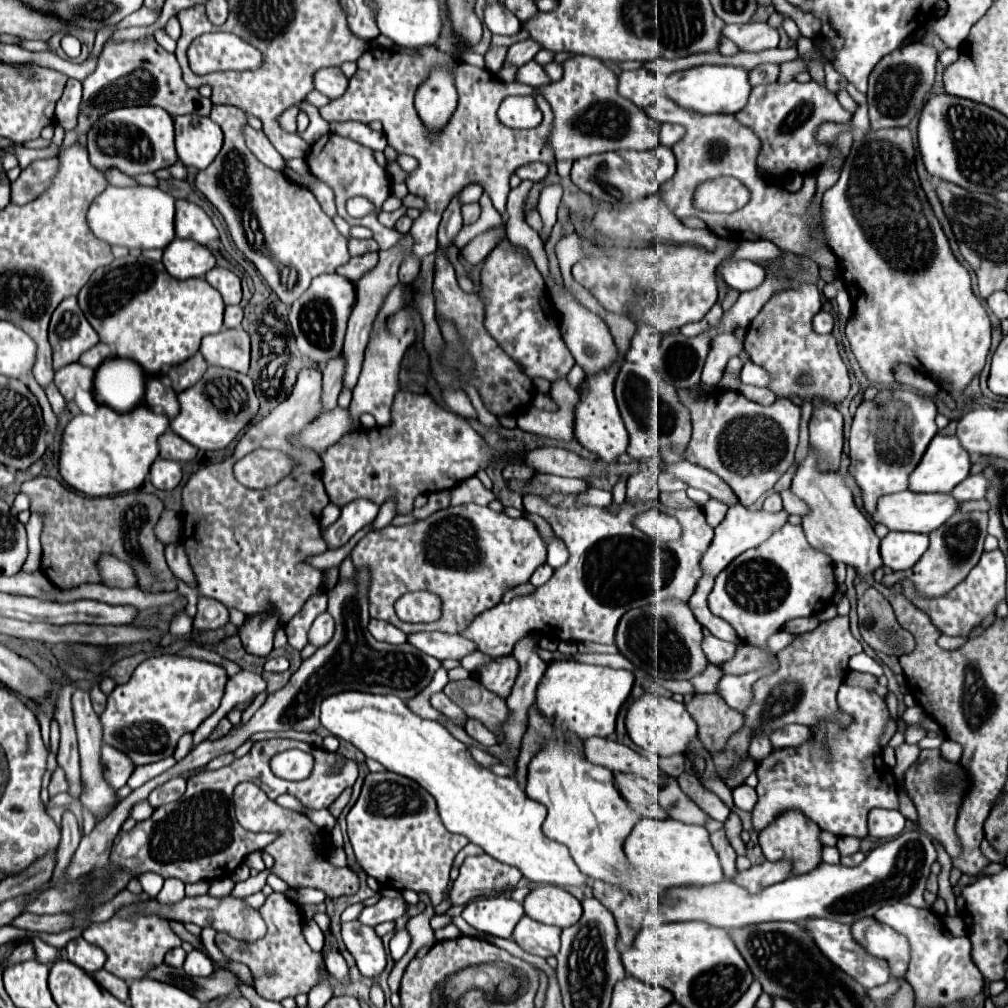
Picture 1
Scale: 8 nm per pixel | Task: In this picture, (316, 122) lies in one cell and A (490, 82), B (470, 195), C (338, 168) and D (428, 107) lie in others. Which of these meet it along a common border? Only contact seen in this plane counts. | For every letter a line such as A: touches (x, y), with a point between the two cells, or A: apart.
A: touches (321, 116)
B: apart
C: touches (320, 136)
D: apart

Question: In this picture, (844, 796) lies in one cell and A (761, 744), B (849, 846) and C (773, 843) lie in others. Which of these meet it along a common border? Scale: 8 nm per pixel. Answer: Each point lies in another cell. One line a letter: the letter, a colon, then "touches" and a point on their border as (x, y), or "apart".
A: touches (766, 756)
B: touches (850, 835)
C: touches (800, 811)

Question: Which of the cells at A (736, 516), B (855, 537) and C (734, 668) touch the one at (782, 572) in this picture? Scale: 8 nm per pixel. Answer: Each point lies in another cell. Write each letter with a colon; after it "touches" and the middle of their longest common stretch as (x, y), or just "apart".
A: touches (750, 548)
B: touches (815, 547)
C: touches (755, 648)

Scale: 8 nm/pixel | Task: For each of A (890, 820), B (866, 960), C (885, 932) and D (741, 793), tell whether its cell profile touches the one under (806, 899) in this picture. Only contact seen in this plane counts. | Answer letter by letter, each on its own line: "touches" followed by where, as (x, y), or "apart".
A: touches (896, 836)
B: touches (826, 918)
C: touches (861, 918)
D: apart

